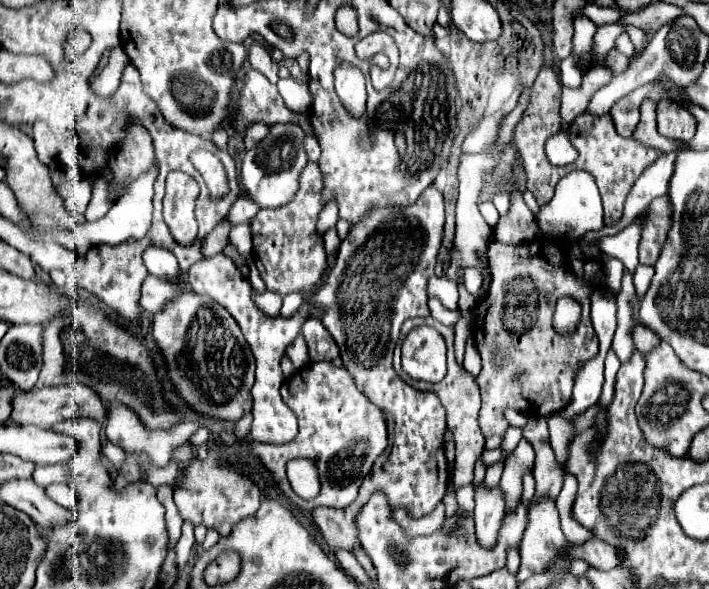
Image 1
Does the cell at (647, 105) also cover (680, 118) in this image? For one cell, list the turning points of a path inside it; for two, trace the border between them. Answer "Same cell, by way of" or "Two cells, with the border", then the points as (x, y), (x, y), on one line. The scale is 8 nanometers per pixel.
Two cells, with the border (658, 104), (657, 110), (655, 112), (655, 126), (658, 129), (658, 132), (663, 137), (672, 140), (679, 140), (681, 143)

